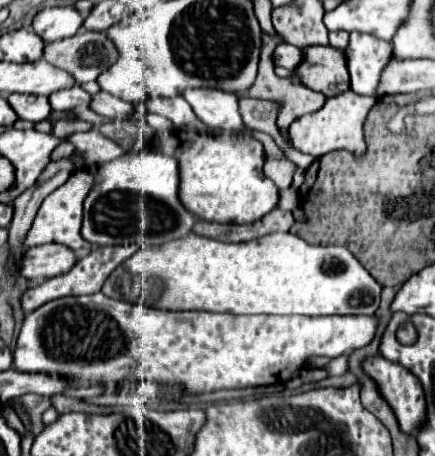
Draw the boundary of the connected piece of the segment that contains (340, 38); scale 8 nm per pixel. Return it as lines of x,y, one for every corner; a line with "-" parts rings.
345,31
329,33
329,45
331,47
337,47
337,49
345,51
347,49
347,43
349,43
349,33
345,33

